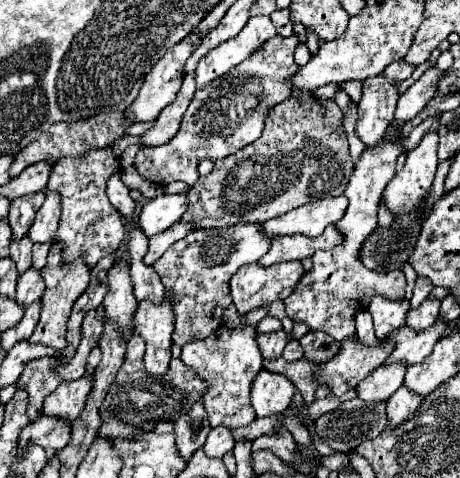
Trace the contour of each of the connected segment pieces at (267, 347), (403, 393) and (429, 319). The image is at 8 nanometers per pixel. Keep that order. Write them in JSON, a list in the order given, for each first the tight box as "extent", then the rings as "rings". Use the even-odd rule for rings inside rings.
[{"extent":[256,332,290,360],"rings":[[[286,332],[258,334],[258,336],[256,336],[258,348],[260,348],[264,360],[276,360],[276,358],[280,358],[284,346],[288,344],[288,340],[290,340],[290,334],[286,334]]]},{"extent":[386,386,422,430],"rings":[[[404,386],[398,388],[386,402],[386,412],[388,412],[388,428],[386,430],[394,430],[404,420],[408,420],[408,416],[412,416],[416,412],[420,402],[422,402],[422,398],[416,396],[414,392],[410,392],[408,388],[404,388]]]},{"extent":[406,298,440,332],"rings":[[[426,298],[416,310],[410,310],[406,316],[406,326],[412,330],[424,332],[424,328],[430,328],[440,312],[440,302]]]}]

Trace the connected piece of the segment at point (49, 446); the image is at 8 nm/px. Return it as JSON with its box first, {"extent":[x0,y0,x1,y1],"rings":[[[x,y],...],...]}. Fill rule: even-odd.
{"extent":[18,416,70,460],"rings":[[[40,416],[36,422],[28,424],[18,436],[18,460],[24,460],[32,444],[42,446],[50,454],[64,448],[70,440],[70,426],[64,420],[54,420],[52,416]]]}

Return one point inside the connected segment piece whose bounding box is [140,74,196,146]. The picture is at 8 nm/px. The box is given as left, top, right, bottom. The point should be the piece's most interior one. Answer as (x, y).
(166, 125)

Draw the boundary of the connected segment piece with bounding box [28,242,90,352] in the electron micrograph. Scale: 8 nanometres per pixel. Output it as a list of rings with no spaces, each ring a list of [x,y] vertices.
[[[54,242],[50,246],[46,266],[40,270],[42,280],[46,284],[46,290],[44,290],[44,296],[42,296],[40,320],[36,324],[34,334],[28,338],[30,344],[50,346],[56,352],[62,352],[66,348],[66,322],[68,322],[68,316],[72,312],[72,304],[86,290],[86,286],[90,282],[90,270],[84,268],[84,262],[82,260],[76,260],[74,264],[64,264],[62,258],[60,258],[60,250],[62,250],[62,244],[60,242]]]

